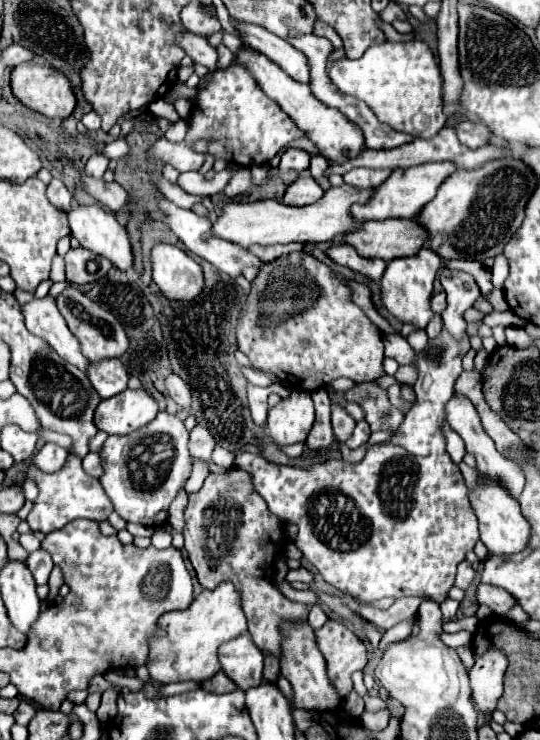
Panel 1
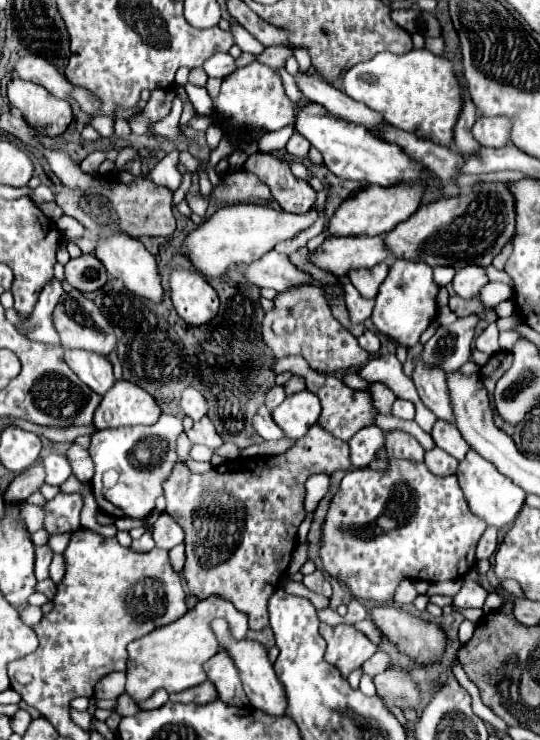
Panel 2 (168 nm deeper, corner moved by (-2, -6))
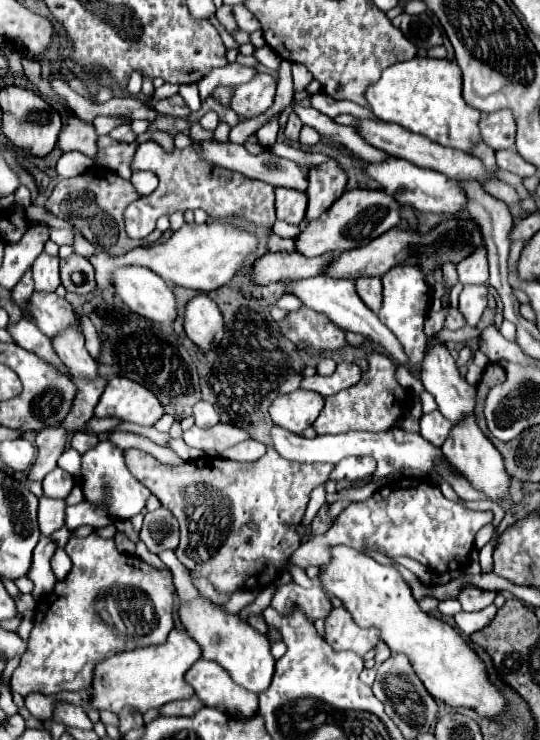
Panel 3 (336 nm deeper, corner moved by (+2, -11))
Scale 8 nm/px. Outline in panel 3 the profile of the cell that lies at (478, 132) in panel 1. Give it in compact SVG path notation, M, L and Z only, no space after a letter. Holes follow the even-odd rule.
M495 111L481 117L481 139L493 151L507 149L515 145L515 119L511 111Z

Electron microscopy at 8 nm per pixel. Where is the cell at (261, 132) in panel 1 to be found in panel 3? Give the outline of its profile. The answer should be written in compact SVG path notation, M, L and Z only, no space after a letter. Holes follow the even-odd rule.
M259 73L255 75L255 79L233 87L229 107L251 119L271 109L273 99L275 99L275 79L271 75Z

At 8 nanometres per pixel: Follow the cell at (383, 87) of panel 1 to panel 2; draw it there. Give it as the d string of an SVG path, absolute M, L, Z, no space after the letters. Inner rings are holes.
M429 50L407 54L381 52L369 62L357 64L343 74L343 90L357 102L385 116L389 124L427 138L439 146L451 146L453 128L463 110L463 88L453 70L453 62Z

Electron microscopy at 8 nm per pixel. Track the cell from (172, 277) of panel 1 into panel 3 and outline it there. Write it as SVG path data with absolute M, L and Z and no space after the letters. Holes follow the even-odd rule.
M195 293L187 301L183 327L187 337L201 349L209 349L223 339L221 311L207 293Z

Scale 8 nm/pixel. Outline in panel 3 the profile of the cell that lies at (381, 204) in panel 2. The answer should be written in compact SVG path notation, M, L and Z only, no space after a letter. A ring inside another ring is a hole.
M353 189L345 191L341 199L337 199L319 219L309 223L301 237L297 239L299 253L307 257L317 257L327 251L349 251L367 245L371 239L387 233L389 229L401 223L401 207L399 203L387 195L385 191L373 189Z

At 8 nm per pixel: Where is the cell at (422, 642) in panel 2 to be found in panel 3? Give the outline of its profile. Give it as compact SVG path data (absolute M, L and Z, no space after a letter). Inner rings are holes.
M343 545L333 547L331 555L331 563L321 565L321 583L331 595L343 601L343 607L359 627L379 629L381 641L391 653L403 653L409 659L415 675L419 675L435 699L451 707L471 707L489 719L503 719L505 699L489 683L483 661L449 623L419 609L411 587L395 567L379 565L373 557Z

